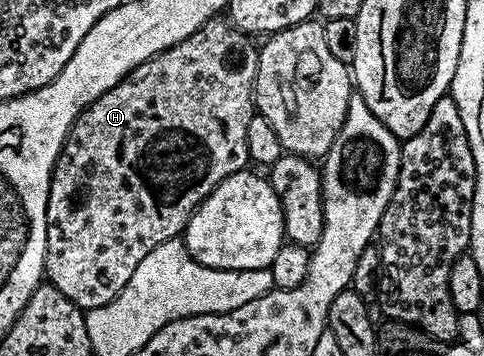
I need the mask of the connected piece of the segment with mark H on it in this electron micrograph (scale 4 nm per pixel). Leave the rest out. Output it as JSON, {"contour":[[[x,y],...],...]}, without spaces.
{"contour":[[[215,19],[207,23],[200,31],[188,35],[180,43],[168,47],[162,53],[157,53],[152,59],[140,63],[123,79],[116,83],[100,99],[96,99],[82,112],[70,127],[66,142],[62,144],[62,154],[56,159],[54,170],[50,176],[48,191],[48,207],[46,208],[46,267],[44,277],[49,284],[56,287],[76,303],[78,308],[89,311],[96,307],[104,307],[104,303],[112,303],[120,291],[132,279],[132,271],[140,267],[140,259],[152,251],[152,247],[160,247],[168,239],[179,236],[185,230],[188,219],[198,210],[199,203],[224,179],[234,173],[243,172],[250,161],[248,151],[248,123],[256,116],[254,108],[254,80],[258,66],[257,44],[253,45],[251,38],[240,30],[233,28],[226,19]]]}

